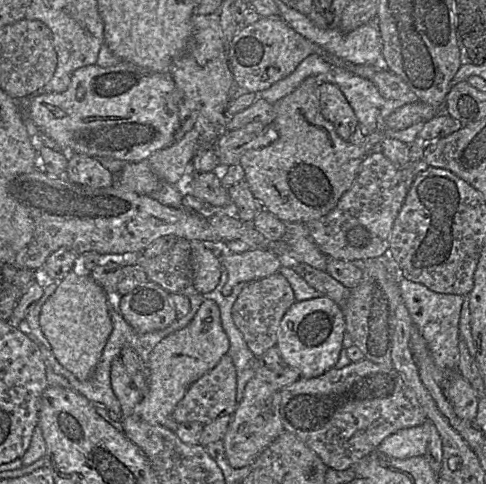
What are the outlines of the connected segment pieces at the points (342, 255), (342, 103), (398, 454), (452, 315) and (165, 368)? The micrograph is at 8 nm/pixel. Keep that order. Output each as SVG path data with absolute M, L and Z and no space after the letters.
M416 139L410 148L410 161L403 168L397 168L381 152L370 151L363 159L352 186L342 195L337 205L323 217L308 222L309 235L327 257L344 261L364 261L388 253L390 233L394 221L403 205L406 194L418 170L423 166L423 154L427 142Z
M323 81L318 87L321 114L330 121L343 140L349 140L359 126L358 119L340 88L332 81Z
M422 425L405 428L386 437L377 451L396 459L423 456L427 444L427 434Z
M405 278L400 279L399 287L402 302L406 306L413 327L425 339L436 367L447 372L456 370L459 358L459 319L464 297L437 293Z
M204 300L187 326L166 336L154 347L147 363L148 390L134 407L133 415L151 425L165 427L165 420L188 388L215 368L228 353L229 347L229 338L223 329L218 305L212 300Z

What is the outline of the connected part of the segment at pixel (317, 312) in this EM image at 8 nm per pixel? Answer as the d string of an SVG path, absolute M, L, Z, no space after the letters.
M324 295L296 301L283 316L276 346L285 364L300 372L301 377L315 378L335 367L343 348L345 321L341 308Z

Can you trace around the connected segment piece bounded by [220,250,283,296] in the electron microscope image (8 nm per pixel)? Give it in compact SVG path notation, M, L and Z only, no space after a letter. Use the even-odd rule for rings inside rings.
M224 250L220 261L228 272L227 284L222 289L224 296L231 294L234 285L264 279L279 273L283 266L280 257L270 250L249 250L243 253Z

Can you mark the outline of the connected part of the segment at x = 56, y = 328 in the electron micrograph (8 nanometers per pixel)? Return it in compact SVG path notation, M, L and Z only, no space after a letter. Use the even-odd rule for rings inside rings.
M70 272L44 303L39 321L58 363L79 381L90 379L113 330L109 303L102 287L90 274L79 276Z

